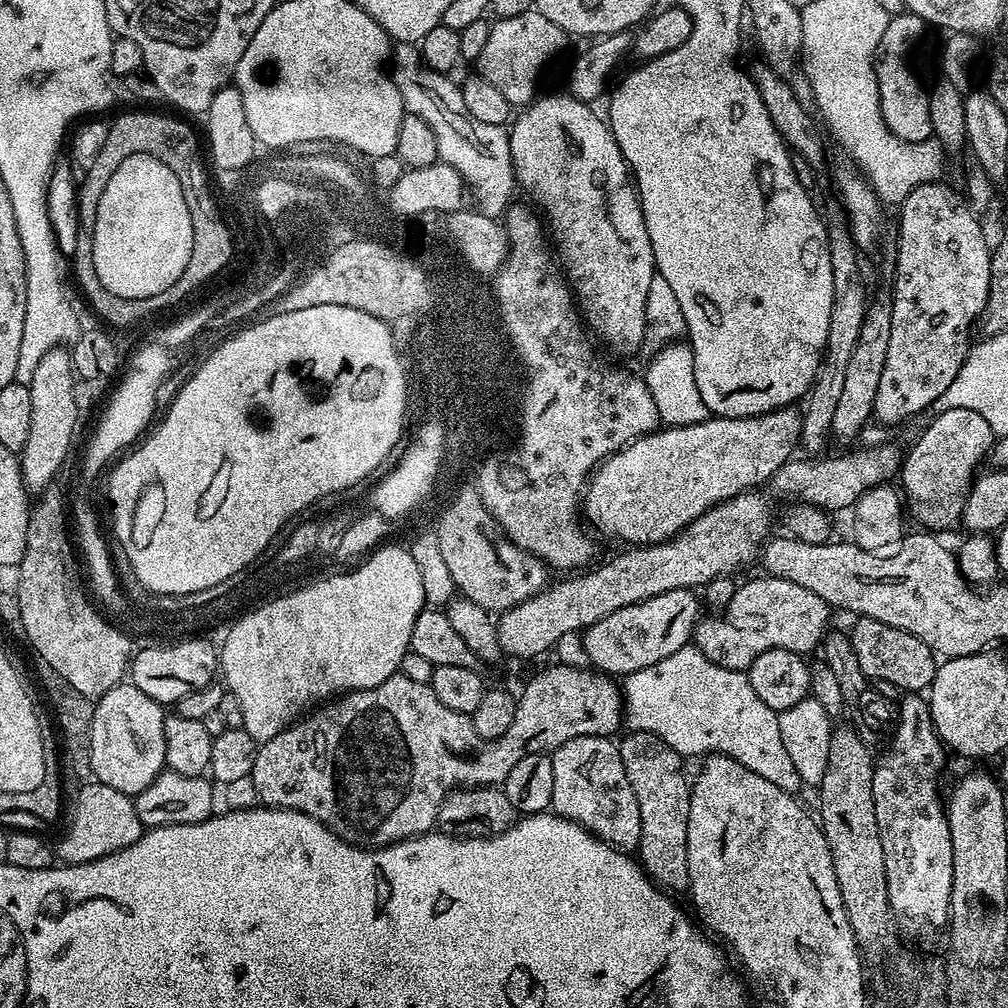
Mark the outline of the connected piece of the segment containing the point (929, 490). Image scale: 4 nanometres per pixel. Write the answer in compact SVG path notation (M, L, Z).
M955 408L935 413L931 418L933 420L925 426L924 433L913 442L912 449L909 452L907 449L898 480L904 483L902 492L907 507L912 507L913 518L920 523L917 525L944 534L940 532L961 523L974 473L981 467L980 459L991 453L994 437L986 418L974 414L974 410Z

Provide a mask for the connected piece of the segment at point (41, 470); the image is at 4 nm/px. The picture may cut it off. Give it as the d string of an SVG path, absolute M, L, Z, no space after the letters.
M61 346L44 355L42 362L30 378L30 434L26 446L20 449L18 459L25 488L39 494L53 483L52 480L69 459L72 448L72 435L76 432L78 411L74 404L74 384L77 377L72 371L72 354L67 347Z

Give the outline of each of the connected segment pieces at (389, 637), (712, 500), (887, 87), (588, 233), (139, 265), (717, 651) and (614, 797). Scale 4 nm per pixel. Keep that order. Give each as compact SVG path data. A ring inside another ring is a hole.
M390 543L377 547L367 559L360 563L355 574L327 576L319 580L316 585L310 586L308 591L294 594L288 600L279 601L278 605L272 608L263 608L256 616L248 616L244 620L244 624L236 627L236 632L228 635L227 647L223 647L218 652L218 668L222 673L222 680L227 691L234 698L238 698L238 706L242 706L243 730L246 734L250 734L250 738L254 738L258 742L274 738L283 728L288 727L289 724L295 724L313 706L319 705L329 698L339 697L346 692L361 692L367 688L373 688L386 682L386 678L399 673L402 658L410 651L414 622L418 618L418 614L424 611L426 601L422 590L422 576L418 574L418 564L414 562L411 551L407 547L399 548L398 545Z
M789 406L746 418L718 416L698 422L697 425L664 426L639 436L593 468L582 493L583 519L589 525L592 523L602 535L616 535L618 539L625 540L625 545L628 546L662 544L677 536L690 522L694 522L694 518L706 514L706 510L714 505L734 498L739 492L759 489L759 484L767 485L774 473L787 460L793 459L795 452L792 451L797 451L802 430L801 415L799 407ZM627 480L636 484L636 528L632 525L631 518L620 512L618 505L612 504L612 500L620 496L620 484Z
M905 10L900 15L893 15L886 26L886 34L882 34L878 59L874 64L882 118L888 129L899 140L904 140L908 144L922 142L932 136L928 92L920 89L920 84L916 81L916 72L908 61L912 56L912 47L923 38L924 30L926 23L912 12Z
M564 90L553 96L543 96L527 105L521 111L524 113L517 120L515 117L508 128L515 183L519 187L521 184L540 203L539 211L543 215L552 215L565 264L568 264L592 322L613 344L632 348L636 341L645 342L644 332L648 329L646 298L656 272L654 250L650 246L650 234L646 234L636 185L614 134L601 117L599 120L588 109L591 107L585 101Z
M130 154L110 174L110 182L98 198L98 214L90 233L94 270L106 290L118 298L145 300L154 294L162 294L166 286L174 286L186 270L192 253L192 223L190 210L186 210L186 198L174 170L150 154Z
M760 574L757 580L746 581L722 614L712 615L716 616L705 615L697 623L694 629L695 647L710 662L739 672L747 670L758 654L771 648L801 654L815 653L830 628L829 606L818 598L818 594L794 582L786 582L786 578L767 574Z
M583 736L570 738L556 751L551 753L554 766L554 798L551 811L557 816L573 820L581 824L600 840L621 850L636 850L640 847L640 815L638 814L638 798L634 798L634 789L630 786L630 778L626 778L626 770L622 766L620 749L611 739L602 736Z

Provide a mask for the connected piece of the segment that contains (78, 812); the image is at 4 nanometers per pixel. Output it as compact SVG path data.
M89 782L83 784L80 791L75 793L76 805L72 808L72 821L64 832L64 837L54 848L55 855L61 856L64 864L85 864L94 862L103 856L114 854L126 846L134 846L138 838L143 836L146 829L138 818L135 799L122 790L114 790L114 786L106 786Z

